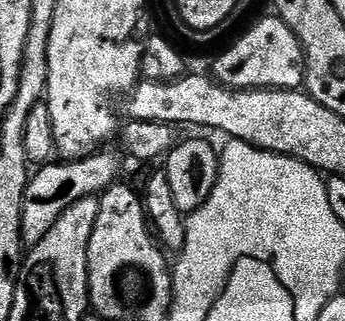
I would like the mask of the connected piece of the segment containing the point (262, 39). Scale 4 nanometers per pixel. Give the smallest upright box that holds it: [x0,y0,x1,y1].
[214,18,307,91]

